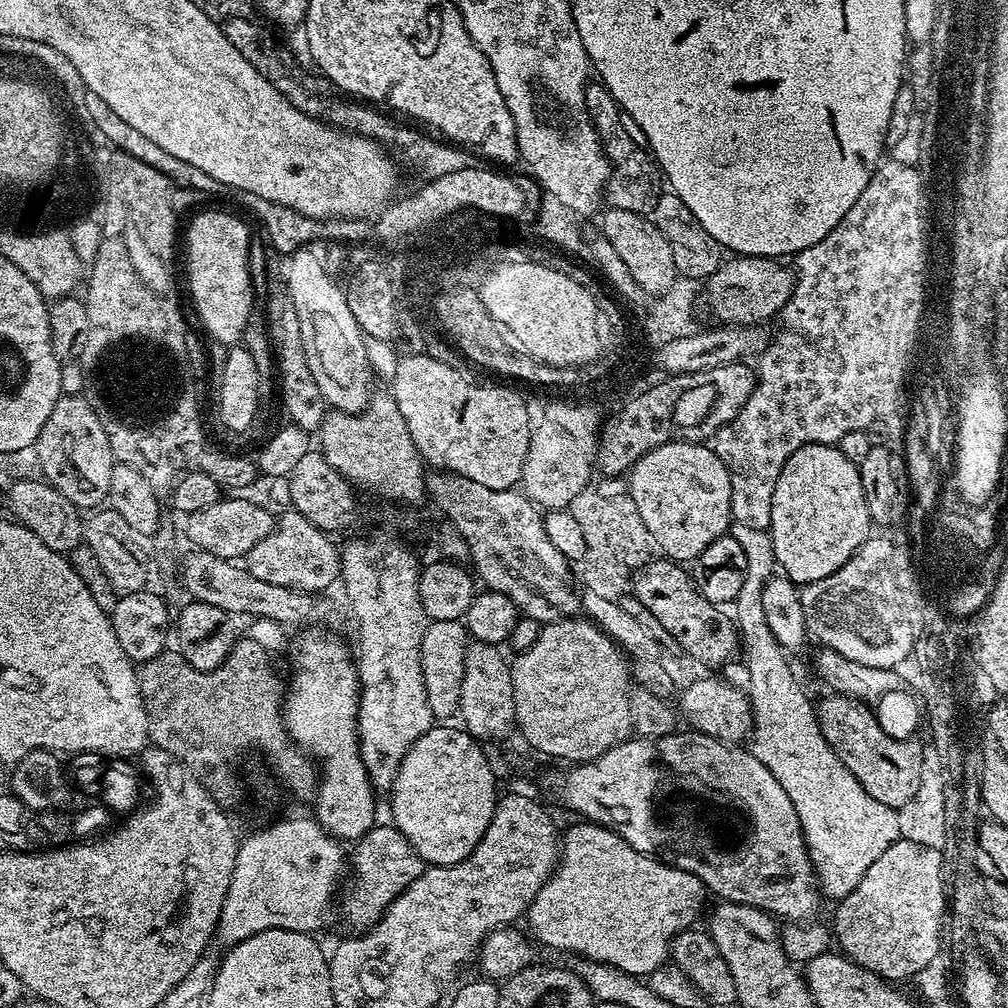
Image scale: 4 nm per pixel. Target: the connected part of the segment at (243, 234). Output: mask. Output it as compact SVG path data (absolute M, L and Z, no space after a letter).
M200 212L188 224L188 292L196 307L200 324L223 346L236 346L244 339L244 331L252 312L252 268L248 265L248 251L252 240L248 228L236 216L228 212Z

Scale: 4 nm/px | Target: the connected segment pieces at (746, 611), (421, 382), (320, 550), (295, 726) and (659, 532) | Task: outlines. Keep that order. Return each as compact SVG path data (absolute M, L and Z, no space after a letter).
M733 523L730 528L730 534L738 542L738 546L742 546L742 550L746 550L746 566L748 567L746 570L746 582L742 582L742 590L738 590L738 598L734 601L734 609L736 608L734 623L738 629L739 639L742 641L742 656L744 652L745 658L748 659L748 684L746 683L746 688L750 693L752 702L750 751L758 758L758 762L762 762L762 766L766 766L770 770L770 774L774 774L774 778L778 778L778 782L782 782L782 790L786 790L787 796L790 797L790 802L794 802L794 810L798 810L798 818L804 831L804 841L808 844L808 856L812 860L812 869L816 872L816 883L820 885L821 893L825 897L833 896L833 901L839 902L843 896L850 894L850 890L854 890L854 886L858 886L858 882L862 882L862 874L866 874L866 870L870 870L870 866L874 866L874 861L877 860L878 854L882 854L882 850L886 850L886 846L890 846L900 839L898 818L896 817L897 809L878 802L878 798L870 798L870 794L866 794L862 782L858 782L858 778L854 778L854 774L850 774L850 770L846 770L842 758L838 758L838 754L834 754L830 742L826 742L826 738L820 732L820 718L817 709L814 707L814 704L808 701L808 696L804 693L803 686L796 681L796 676L792 673L791 666L788 665L789 653L779 644L773 631L770 630L769 623L766 622L766 615L762 604L763 588L767 586L768 581L773 578L778 568L774 546L772 545L772 533L767 530L753 530L751 526Z
M400 356L397 361L396 369L392 372L390 395L394 398L394 402L398 402L398 410L402 410L402 418L406 418L406 426L410 429L410 438L414 438L414 446L418 450L418 454L425 465L442 472L453 472L465 478L470 478L471 481L478 482L479 485L488 486L491 490L506 491L508 489L515 489L520 484L520 475L524 469L526 454L530 450L530 438L532 437L534 427L534 416L532 420L531 414L528 413L527 402L514 389L507 388L507 386L512 387L507 383L479 384L478 381L471 380L464 373L464 370L455 368L454 366L448 366L444 362L435 361L434 358L426 356Z
M288 510L281 520L279 517L278 526L273 527L272 532L248 552L246 567L255 578L265 582L320 594L340 579L340 548L332 545L332 540L329 533L315 528L302 514Z
M312 626L301 631L299 633L301 636L297 640L295 637L296 669L292 672L292 681L289 679L286 684L282 709L284 725L288 737L318 765L318 783L314 793L316 823L321 824L331 836L341 841L355 842L366 835L378 820L376 817L378 796L360 757L360 673L353 649L351 652L344 645L342 637L323 631L326 631L323 627Z
M672 440L668 444L658 446L647 452L635 464L627 480L627 495L632 497L634 506L638 506L638 514L642 514L642 522L646 522L646 530L650 530L650 534L654 534L654 538L658 538L660 551L669 560L695 561L696 556L702 554L702 550L706 550L706 546L710 546L710 542L725 535L733 523L732 507L730 506L732 479L716 451L707 443Z

